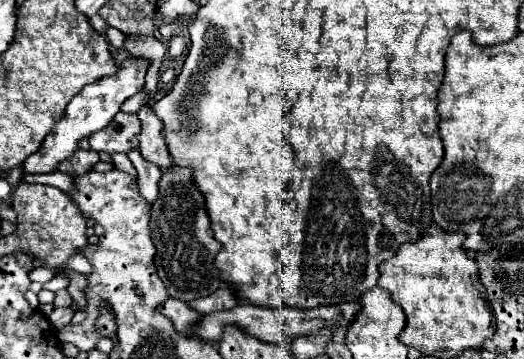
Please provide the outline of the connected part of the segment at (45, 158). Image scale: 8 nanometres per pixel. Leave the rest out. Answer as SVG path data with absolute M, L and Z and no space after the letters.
M125 58L123 64L119 64L115 74L111 74L107 78L101 78L99 82L93 82L91 86L85 86L79 92L79 96L75 96L69 102L63 118L59 122L55 122L51 134L43 140L43 146L39 148L39 152L35 152L33 156L29 156L25 160L23 172L25 174L41 174L41 172L57 170L57 164L61 160L69 158L79 148L81 138L89 138L93 132L105 128L113 120L113 116L119 112L121 104L129 96L133 96L141 90L143 78L145 78L145 72L147 72L149 66L151 66L151 62L145 60L145 58Z

